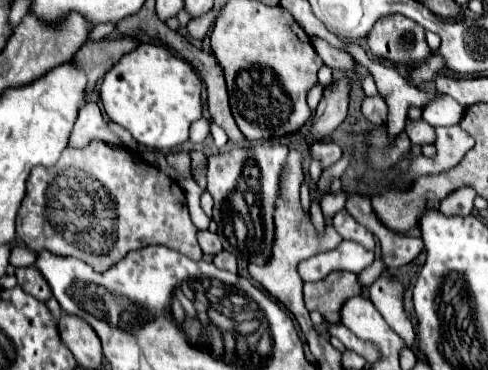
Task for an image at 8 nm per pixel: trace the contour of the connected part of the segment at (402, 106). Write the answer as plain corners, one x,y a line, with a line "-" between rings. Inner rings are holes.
356,43
346,45
343,49
349,51
356,62
365,66
373,74
379,94
385,98
385,102
389,106
387,132
391,138
397,136
399,132
403,132
409,106
425,106
427,102
433,102
441,94
441,92
419,90
407,78
403,78
395,68
370,60
364,49

